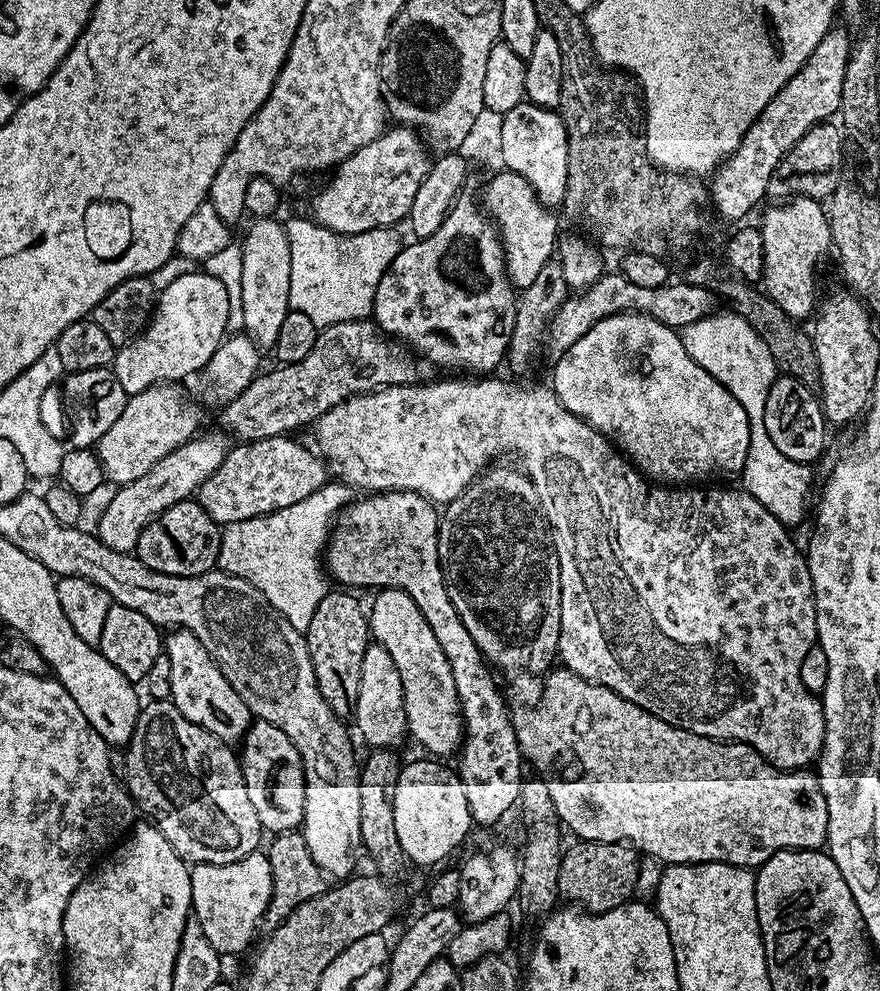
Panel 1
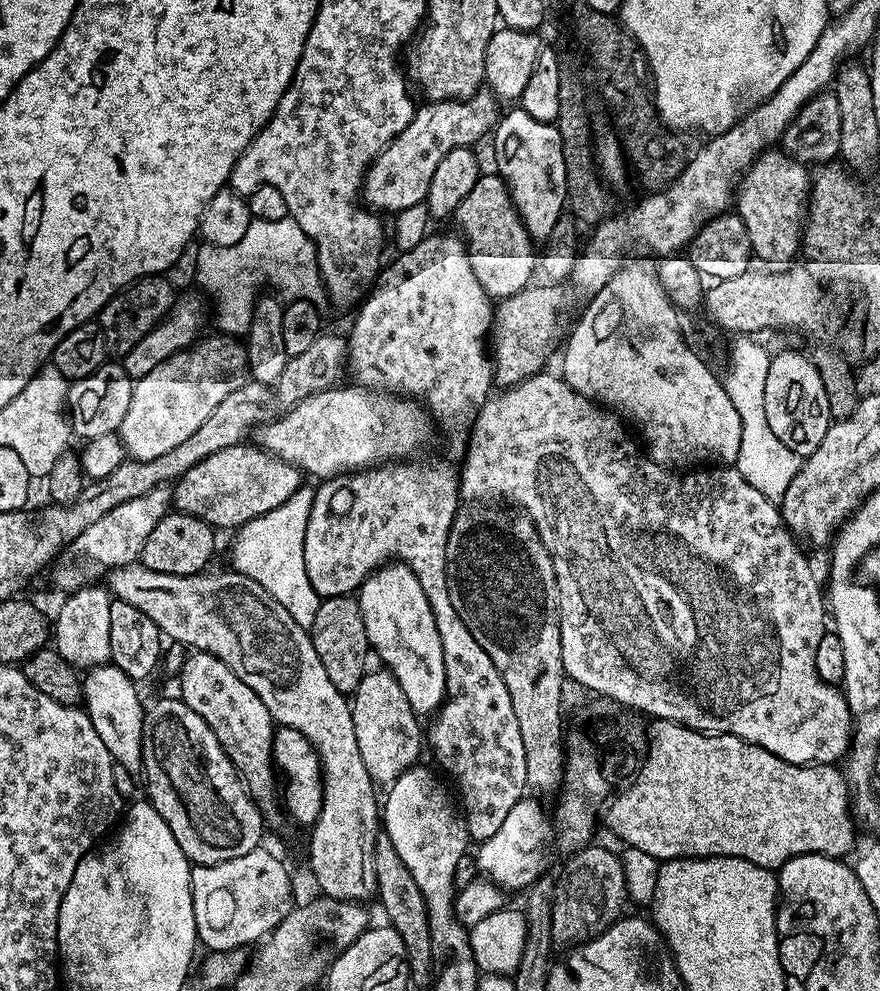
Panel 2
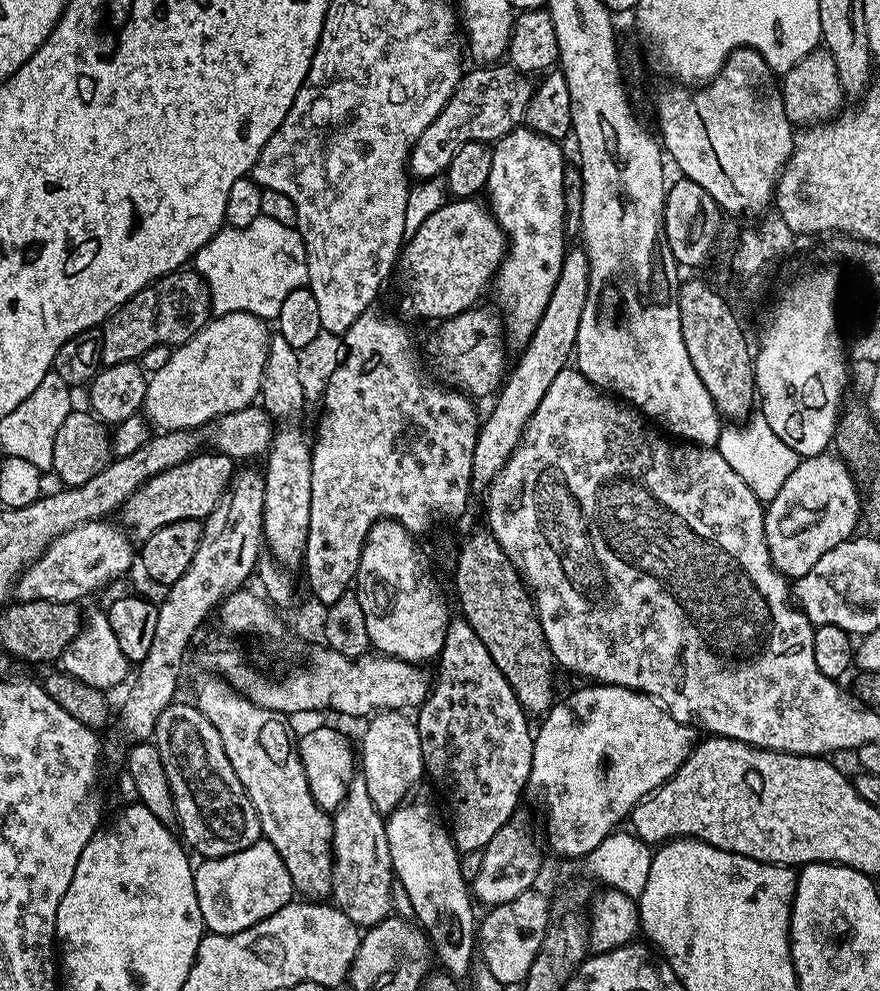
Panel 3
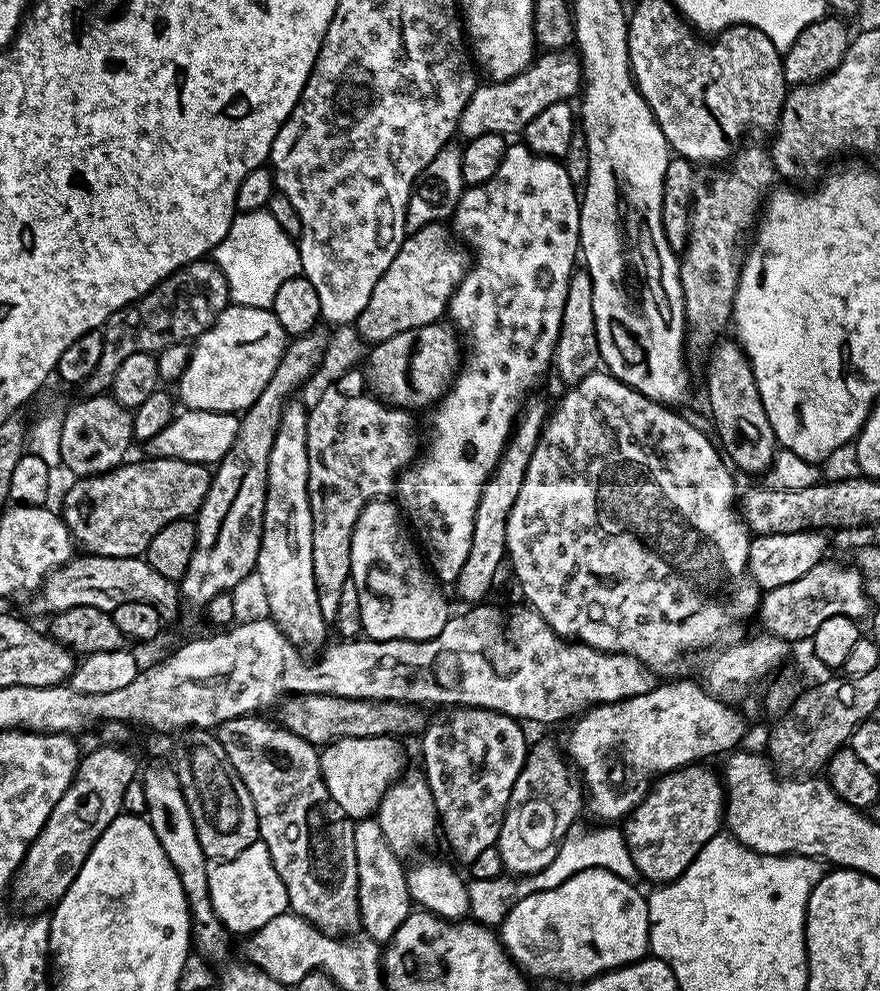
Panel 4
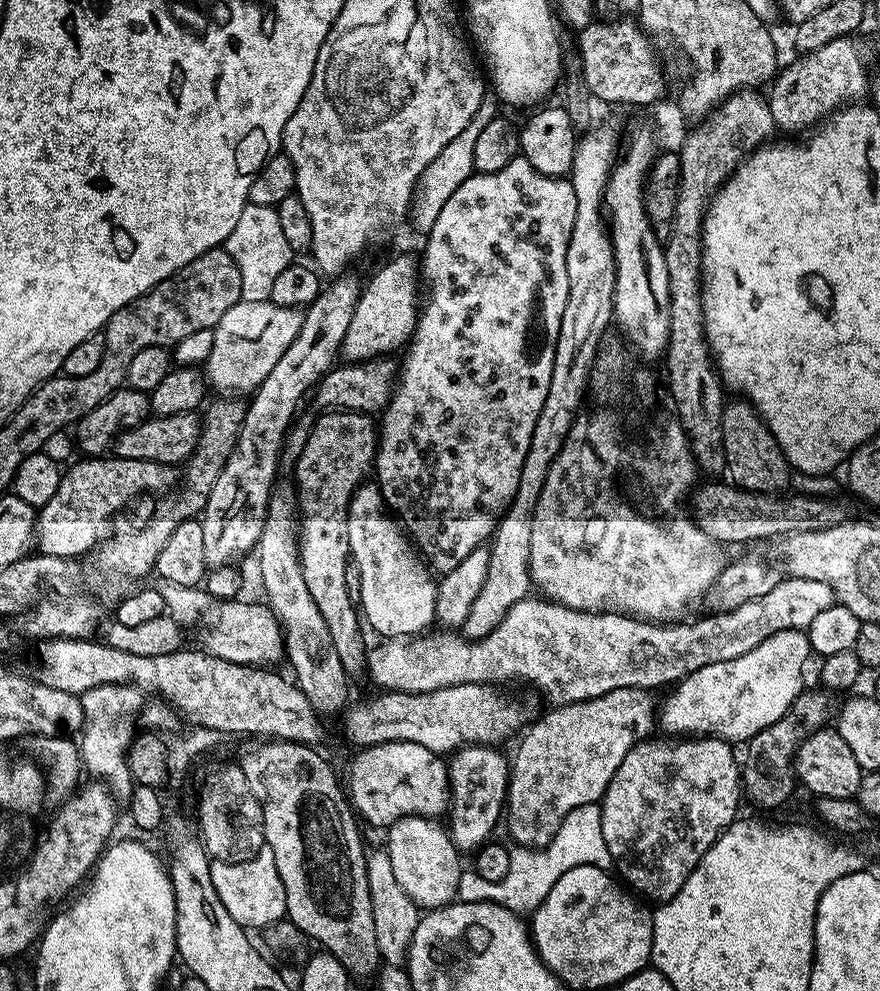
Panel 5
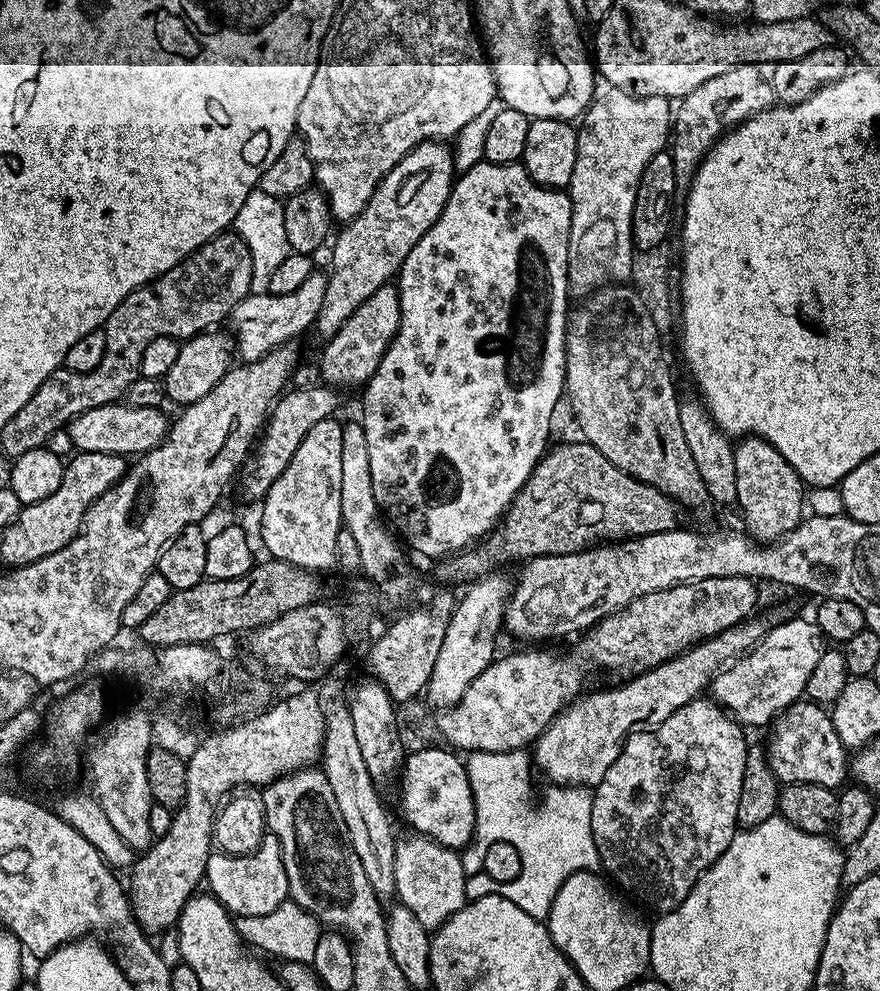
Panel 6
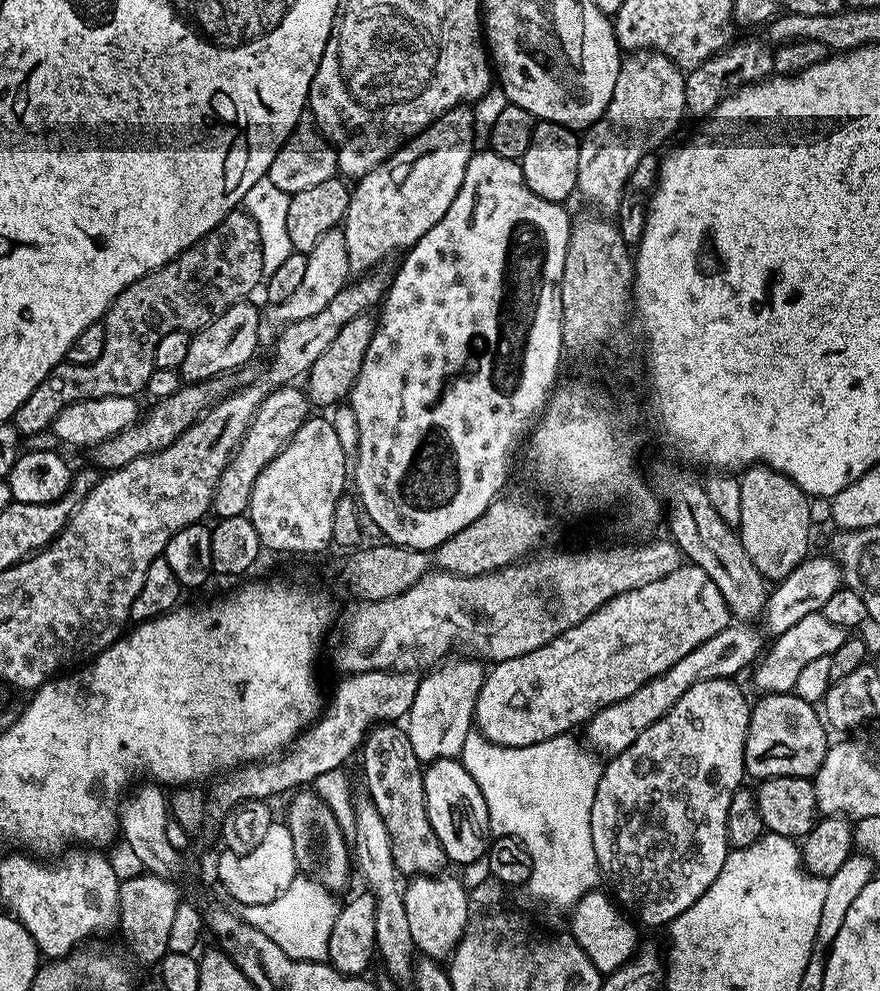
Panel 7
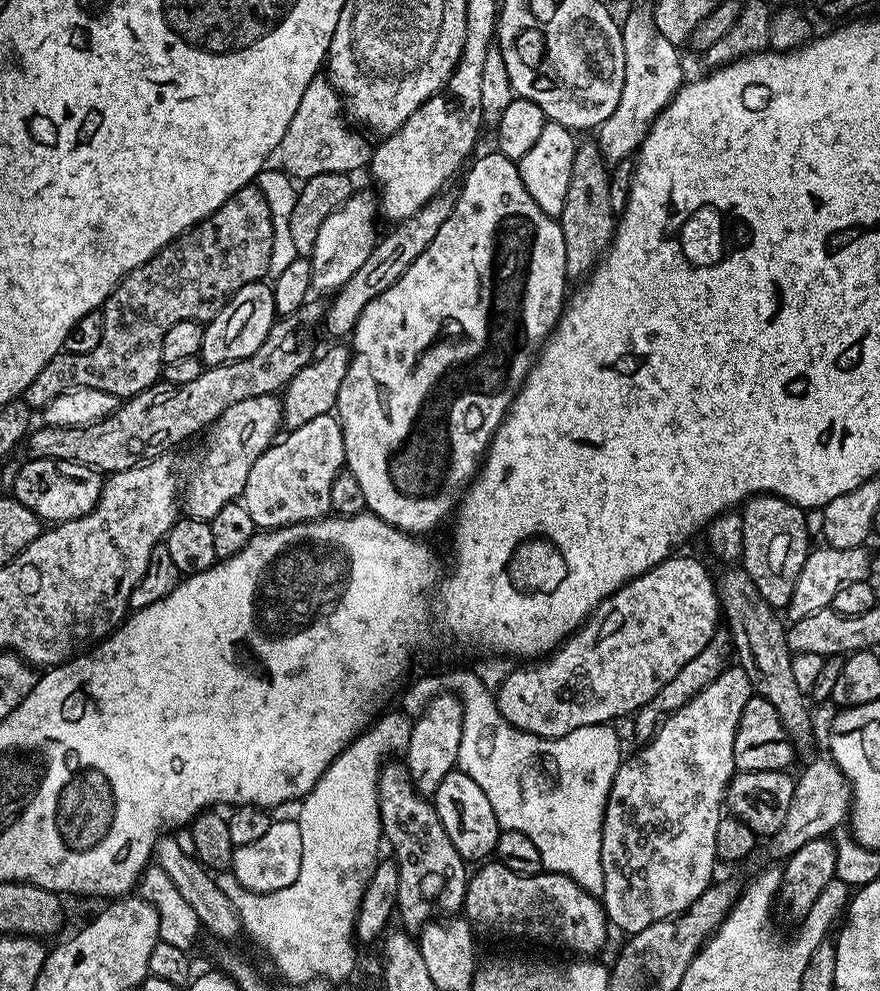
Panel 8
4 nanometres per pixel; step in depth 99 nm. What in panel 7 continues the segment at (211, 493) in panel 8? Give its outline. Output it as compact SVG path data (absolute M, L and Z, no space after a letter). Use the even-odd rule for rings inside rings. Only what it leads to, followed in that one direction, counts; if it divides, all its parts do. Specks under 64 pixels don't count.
M295 383L286 384L283 388L273 388L258 406L246 434L240 445L232 453L232 459L222 470L220 480L216 483L216 493L212 496L211 511L217 512L219 519L234 518L247 513L250 494L254 490L254 482L258 482L258 474L278 458L278 454L298 434L298 430L310 419L310 401L307 391Z

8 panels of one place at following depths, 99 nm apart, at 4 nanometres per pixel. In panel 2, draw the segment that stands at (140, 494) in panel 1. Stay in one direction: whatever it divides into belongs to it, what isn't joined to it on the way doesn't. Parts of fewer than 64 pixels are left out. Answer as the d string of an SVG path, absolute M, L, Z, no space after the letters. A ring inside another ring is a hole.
M168 486L150 490L150 494L142 494L142 498L130 498L130 502L114 506L110 514L102 514L94 526L86 526L86 530L82 530L82 534L72 541L70 552L92 568L111 570L135 564L142 554L142 546L146 546L146 538L150 538L150 530L158 526L160 519L168 515L172 507L172 488Z

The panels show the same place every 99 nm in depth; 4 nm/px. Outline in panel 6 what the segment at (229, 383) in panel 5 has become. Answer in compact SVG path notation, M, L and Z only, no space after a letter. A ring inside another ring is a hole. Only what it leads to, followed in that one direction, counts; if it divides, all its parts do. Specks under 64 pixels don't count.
M313 270L310 278L298 286L298 290L290 290L290 294L273 296L271 294L250 294L240 305L233 310L230 317L230 324L236 327L234 331L234 348L239 359L244 362L261 360L266 354L270 354L275 348L295 341L295 336L300 336L304 331L311 329L316 322L318 310L322 310L322 298L326 298L326 286L328 285L327 275L320 270Z

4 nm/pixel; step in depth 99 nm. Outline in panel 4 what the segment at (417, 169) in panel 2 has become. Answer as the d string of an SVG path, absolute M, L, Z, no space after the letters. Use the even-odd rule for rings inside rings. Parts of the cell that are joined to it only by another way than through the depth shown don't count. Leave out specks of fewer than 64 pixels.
M572 50L545 51L533 59L526 71L519 72L514 78L493 80L477 86L472 92L470 102L466 102L466 110L462 110L460 115L459 135L464 135L463 139L469 141L491 132L523 133L525 126L534 118L538 118L538 114L546 110L546 106L571 101L571 96L575 97L581 88L579 55Z

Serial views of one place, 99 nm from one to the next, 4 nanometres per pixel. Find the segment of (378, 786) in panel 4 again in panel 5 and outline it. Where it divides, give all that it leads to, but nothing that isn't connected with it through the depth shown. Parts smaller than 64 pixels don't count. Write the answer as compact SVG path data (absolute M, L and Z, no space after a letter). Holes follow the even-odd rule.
M393 740L360 748L357 753L348 764L346 796L363 823L365 820L384 830L400 816L440 818L447 813L450 799L448 765L441 753L426 750L426 746L418 746L418 742Z

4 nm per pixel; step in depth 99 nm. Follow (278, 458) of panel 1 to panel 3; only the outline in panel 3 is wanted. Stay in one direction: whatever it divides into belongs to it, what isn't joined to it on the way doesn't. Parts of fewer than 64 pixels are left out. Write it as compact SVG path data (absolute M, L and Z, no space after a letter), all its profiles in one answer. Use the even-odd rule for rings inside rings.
M208 450L205 456L197 454L178 466L170 466L170 470L162 470L162 474L154 474L154 478L134 490L134 494L122 505L125 522L132 524L131 535L136 535L136 540L143 542L150 538L150 534L154 534L154 530L162 530L162 526L170 522L203 522L222 498L233 471L234 461L229 456L221 456L214 450Z

